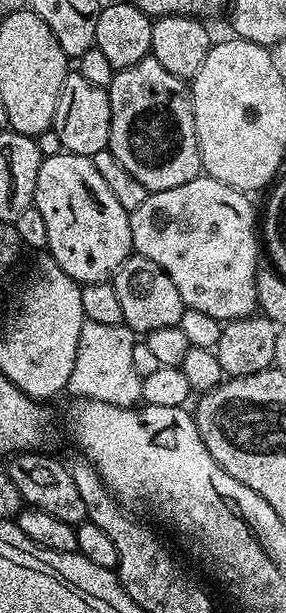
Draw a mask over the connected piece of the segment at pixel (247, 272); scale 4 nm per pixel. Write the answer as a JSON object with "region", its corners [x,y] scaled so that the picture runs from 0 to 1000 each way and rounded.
{"region":[[[703,284],[636,303],[608,303],[608,310],[524,313],[479,339],[458,341],[448,361],[465,406],[524,421],[524,427],[552,427],[594,447],[594,460],[636,480],[647,502],[706,506],[706,512],[773,525],[843,522],[899,507],[895,423],[916,418],[916,398],[902,390],[902,346],[867,326],[878,325],[818,303]]]}

